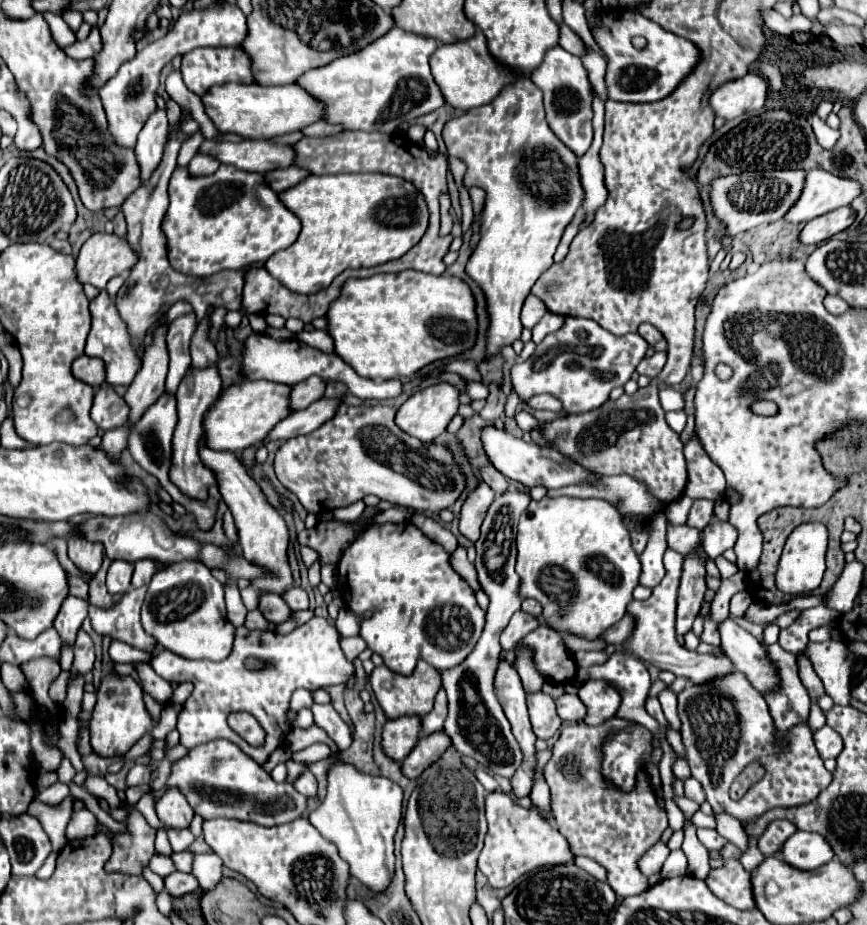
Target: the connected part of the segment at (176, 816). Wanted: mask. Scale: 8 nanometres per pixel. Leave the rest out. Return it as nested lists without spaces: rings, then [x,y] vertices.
[[[168,788],[156,804],[158,818],[170,828],[188,828],[194,816],[186,796],[178,788]]]

